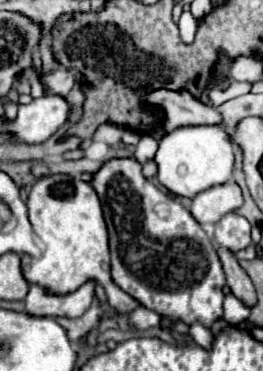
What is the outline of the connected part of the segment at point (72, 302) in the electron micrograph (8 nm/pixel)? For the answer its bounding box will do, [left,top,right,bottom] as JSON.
[25,280,95,318]

